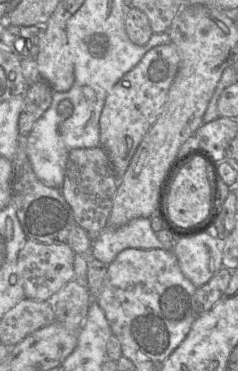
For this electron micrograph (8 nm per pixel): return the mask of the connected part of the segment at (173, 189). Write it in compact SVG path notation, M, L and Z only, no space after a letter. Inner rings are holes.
M195 157L172 178L163 199L163 218L174 229L195 226L207 217L209 196L205 161Z

